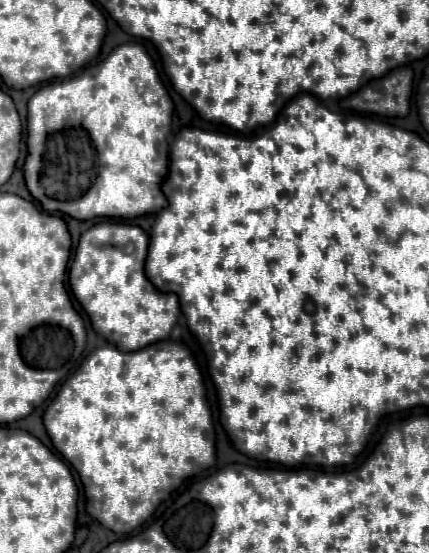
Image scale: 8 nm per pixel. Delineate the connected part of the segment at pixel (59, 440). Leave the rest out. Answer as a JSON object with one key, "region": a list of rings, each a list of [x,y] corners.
{"region":[[[157,342],[157,344],[151,344],[151,346],[143,348],[143,350],[129,352],[129,354],[123,354],[123,352],[115,350],[113,346],[95,350],[93,354],[89,354],[81,362],[79,370],[71,378],[67,378],[63,382],[57,400],[47,408],[47,412],[43,416],[43,424],[47,428],[47,434],[49,434],[51,442],[53,442],[53,446],[77,470],[77,474],[79,474],[79,478],[83,482],[87,514],[91,514],[105,528],[109,528],[109,530],[113,530],[117,534],[129,534],[135,528],[139,528],[155,512],[155,508],[173,490],[177,490],[183,484],[183,480],[187,480],[191,476],[197,476],[199,472],[203,472],[203,470],[207,470],[209,466],[215,464],[215,428],[213,428],[213,422],[211,422],[211,410],[209,410],[209,406],[205,402],[205,388],[203,388],[201,372],[199,372],[199,366],[197,366],[195,358],[191,356],[191,352],[185,346],[177,344],[177,342]]]}

